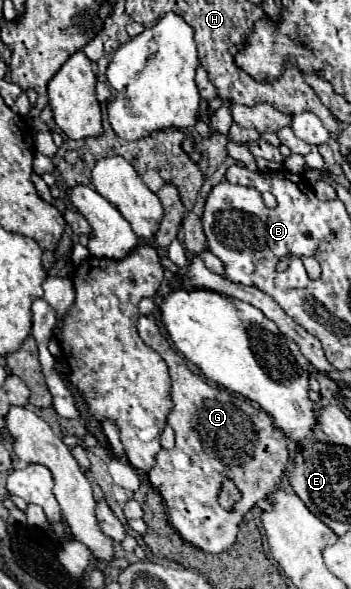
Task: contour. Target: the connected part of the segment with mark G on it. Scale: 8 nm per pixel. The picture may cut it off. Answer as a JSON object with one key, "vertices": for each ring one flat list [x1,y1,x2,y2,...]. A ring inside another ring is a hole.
{"vertices":[[152,314,138,318,138,334,164,358,166,364,170,364,170,396,174,400,168,424,176,434,176,446,172,450,158,452,148,478,168,506,170,524,186,542,210,554,226,552,234,546,240,520,258,506,258,502,266,500,274,488,278,488,278,482,290,462,286,438,272,426,270,418,260,408,248,404,244,396,232,396,224,388,210,386,202,376,194,374,188,368,186,358,172,348,166,336,162,336],[224,474,242,492,242,500,232,512,218,504]]}

